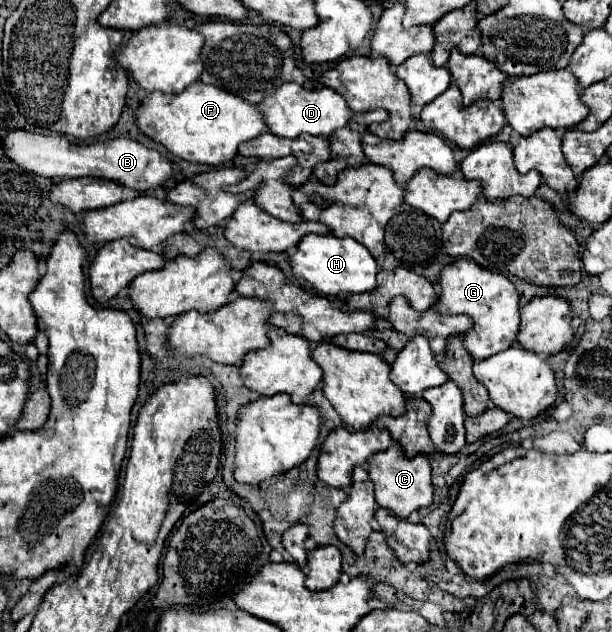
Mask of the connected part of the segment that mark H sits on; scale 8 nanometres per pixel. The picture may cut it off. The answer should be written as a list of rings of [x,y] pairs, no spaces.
[[[305,234],[295,248],[287,250],[287,254],[295,280],[303,280],[303,284],[317,294],[347,296],[369,292],[375,288],[375,276],[379,272],[379,266],[371,258],[369,250],[353,238],[337,238],[333,234]]]

